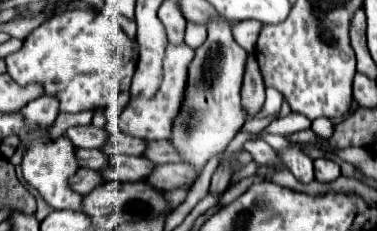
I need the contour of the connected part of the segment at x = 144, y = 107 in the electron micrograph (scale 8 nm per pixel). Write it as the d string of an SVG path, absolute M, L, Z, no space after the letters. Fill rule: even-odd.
M170 44L164 58L164 80L160 84L158 94L152 100L146 100L144 96L136 96L130 100L130 104L124 108L120 116L120 130L124 134L142 138L142 140L168 140L170 138L170 126L174 120L174 114L180 110L182 94L186 88L186 66L190 64L190 58L194 58L194 50L186 44L174 46Z

